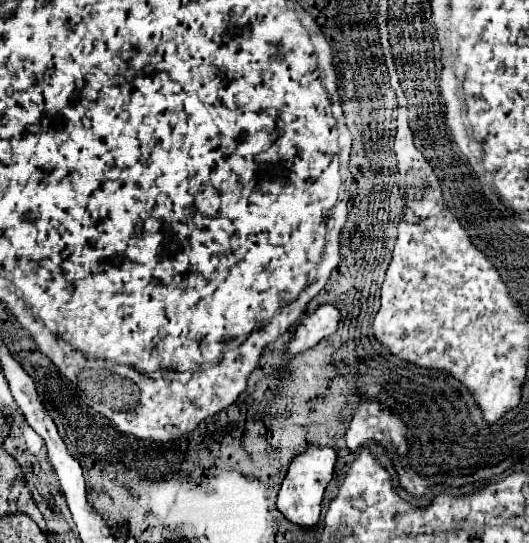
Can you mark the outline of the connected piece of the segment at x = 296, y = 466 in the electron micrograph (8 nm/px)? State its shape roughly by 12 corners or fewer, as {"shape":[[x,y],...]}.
{"shape":[[310,447],[290,463],[276,507],[316,525],[336,451]]}

